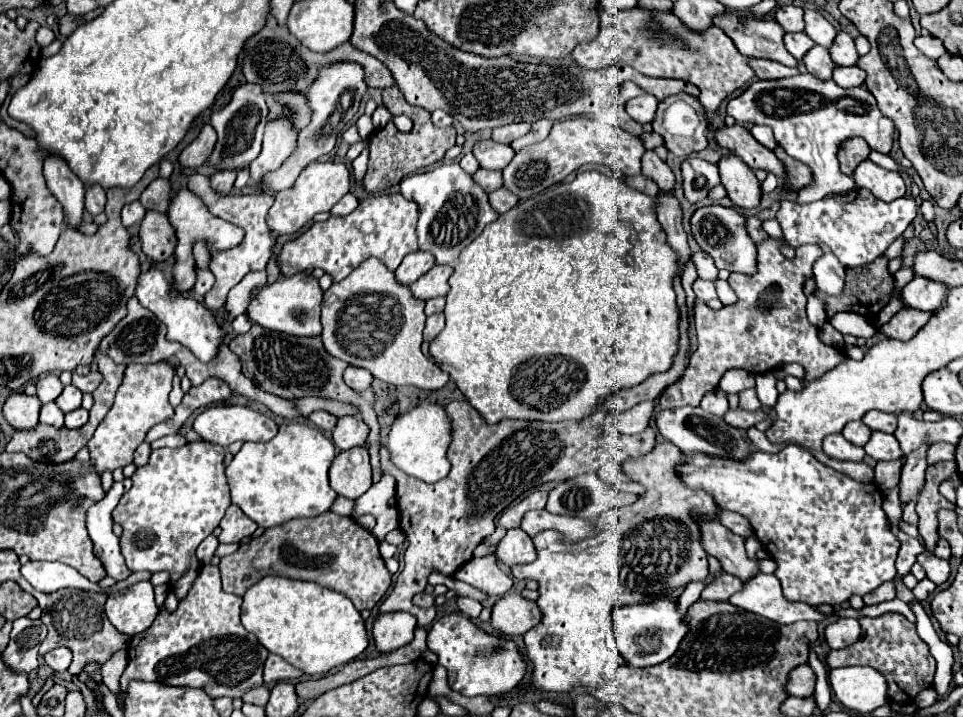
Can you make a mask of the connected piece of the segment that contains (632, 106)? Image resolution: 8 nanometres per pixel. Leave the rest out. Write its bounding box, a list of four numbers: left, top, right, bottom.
[625,93,659,123]

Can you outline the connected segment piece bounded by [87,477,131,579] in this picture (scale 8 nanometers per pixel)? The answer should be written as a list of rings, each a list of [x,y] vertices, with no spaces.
[[[125,477],[121,483],[113,483],[105,497],[87,511],[87,531],[93,541],[95,557],[103,563],[107,575],[113,579],[127,579],[131,575],[131,571],[125,567],[123,555],[119,553],[119,537],[111,531],[113,509],[119,505],[123,493],[129,489],[129,477]]]

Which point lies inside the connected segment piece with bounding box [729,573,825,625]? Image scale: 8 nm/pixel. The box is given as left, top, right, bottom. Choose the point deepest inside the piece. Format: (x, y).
(761, 595)

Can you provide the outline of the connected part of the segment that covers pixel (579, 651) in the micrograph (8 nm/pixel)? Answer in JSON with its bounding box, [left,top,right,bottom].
[511,441,717,691]

